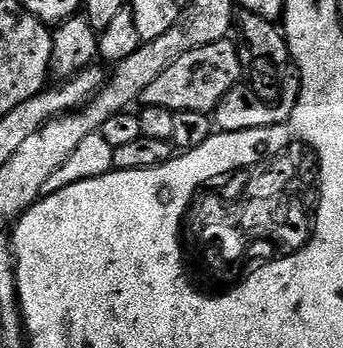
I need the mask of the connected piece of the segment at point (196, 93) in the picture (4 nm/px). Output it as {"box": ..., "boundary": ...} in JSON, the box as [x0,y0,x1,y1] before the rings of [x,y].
{"box":[140,40,243,115],"boundary":[[[227,40],[196,48],[192,52],[184,52],[184,56],[180,56],[180,60],[172,64],[172,68],[166,69],[161,76],[156,76],[156,80],[148,84],[148,88],[144,88],[140,99],[141,105],[207,115],[217,110],[220,100],[224,100],[224,96],[228,96],[231,88],[243,81],[243,55],[239,47],[234,47],[232,43],[233,41]]]}

